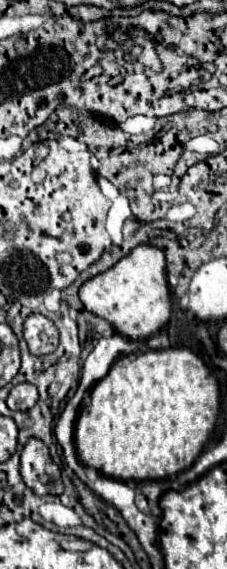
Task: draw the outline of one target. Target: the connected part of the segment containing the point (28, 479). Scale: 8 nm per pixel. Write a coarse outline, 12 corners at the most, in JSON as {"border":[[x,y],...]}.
{"border":[[39,438],[21,452],[21,476],[37,496],[65,492],[61,470]]}

